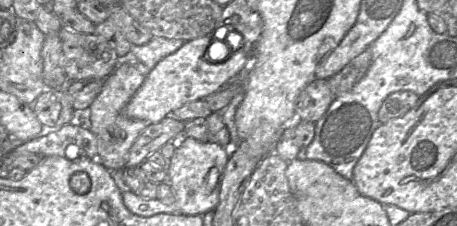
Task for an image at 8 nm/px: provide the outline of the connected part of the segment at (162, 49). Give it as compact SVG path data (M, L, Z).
M153 36L144 45L131 45L130 56L124 61L134 61L143 67L144 76L164 57L177 51L185 42L180 39L169 39Z

